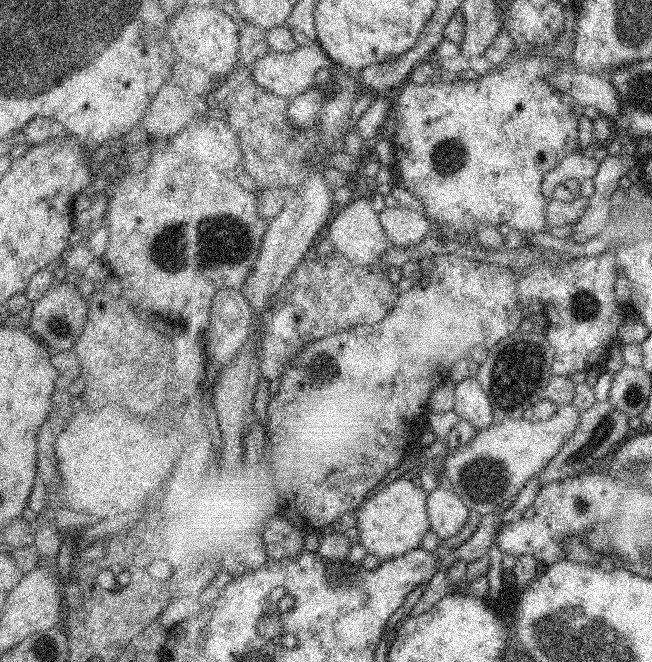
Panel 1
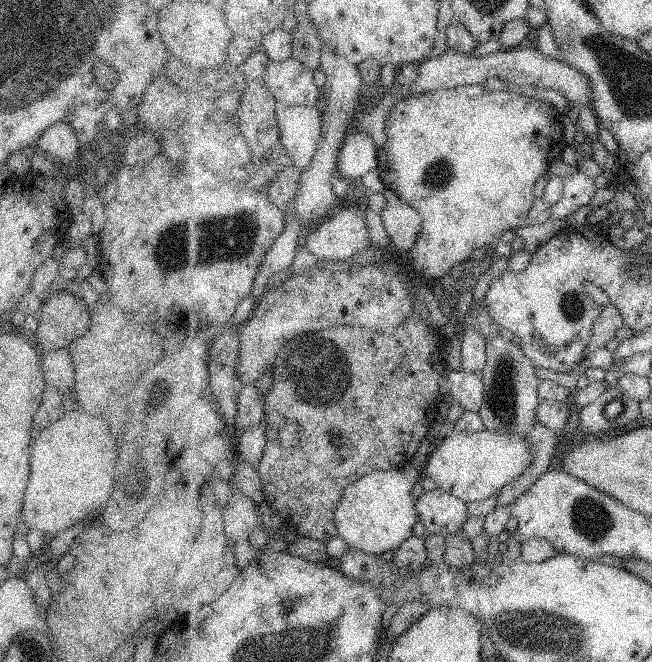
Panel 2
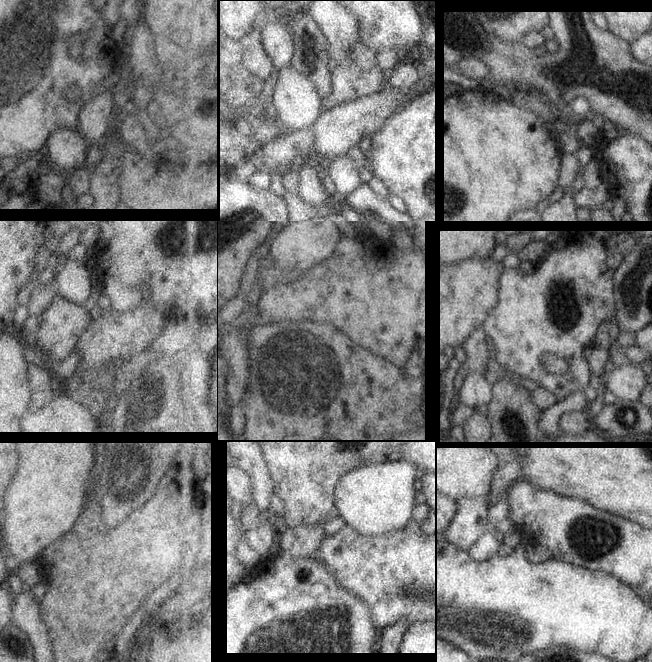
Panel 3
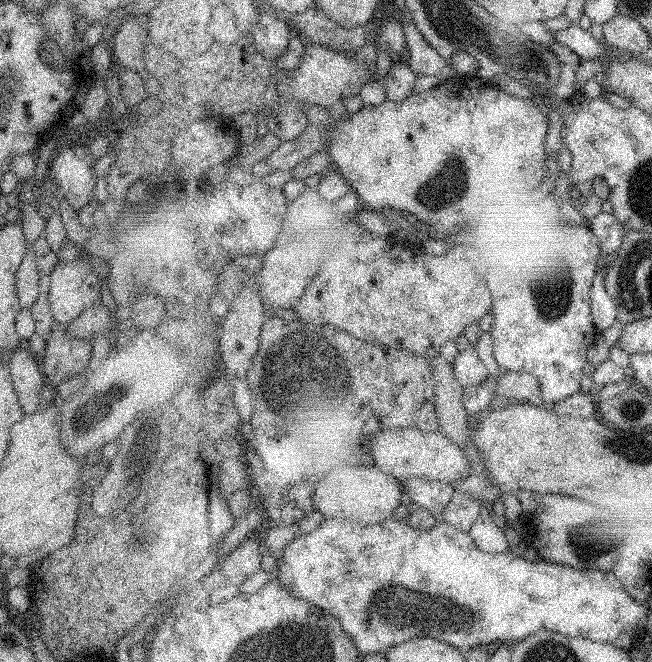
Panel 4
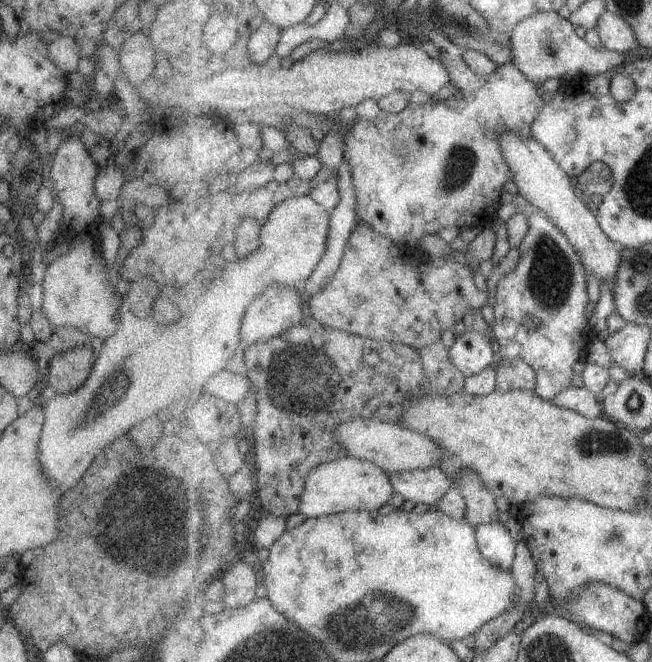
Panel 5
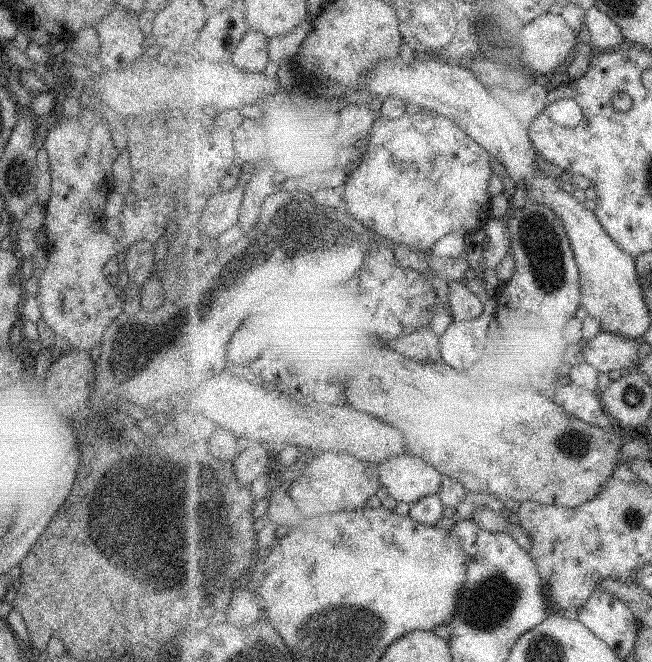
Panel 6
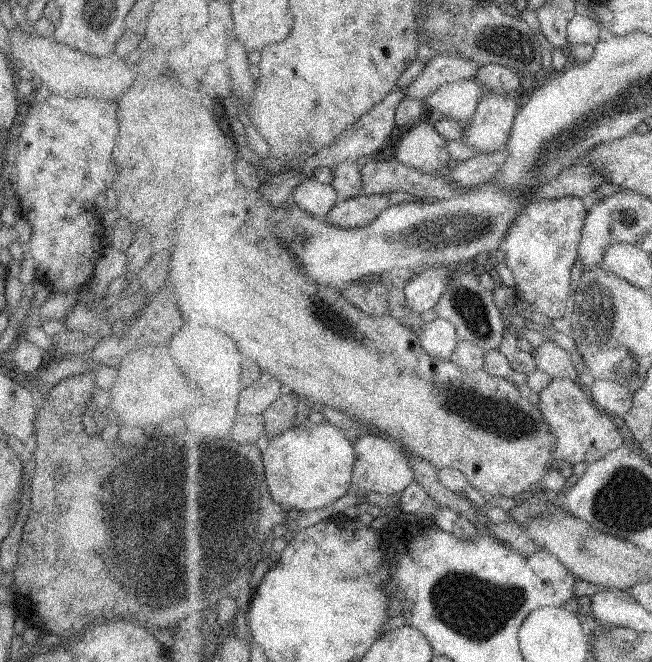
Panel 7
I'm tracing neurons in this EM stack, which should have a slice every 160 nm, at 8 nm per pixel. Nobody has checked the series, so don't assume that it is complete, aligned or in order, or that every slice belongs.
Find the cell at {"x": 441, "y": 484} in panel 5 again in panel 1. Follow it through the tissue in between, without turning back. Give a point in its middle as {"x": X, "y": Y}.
{"x": 449, "y": 515}

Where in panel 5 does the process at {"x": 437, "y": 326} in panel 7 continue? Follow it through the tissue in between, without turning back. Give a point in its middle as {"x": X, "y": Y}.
{"x": 472, "y": 353}

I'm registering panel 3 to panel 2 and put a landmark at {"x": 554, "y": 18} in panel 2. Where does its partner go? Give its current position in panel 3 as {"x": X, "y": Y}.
{"x": 563, "y": 30}

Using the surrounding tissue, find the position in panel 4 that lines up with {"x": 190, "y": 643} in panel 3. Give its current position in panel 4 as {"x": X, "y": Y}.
{"x": 197, "y": 642}

